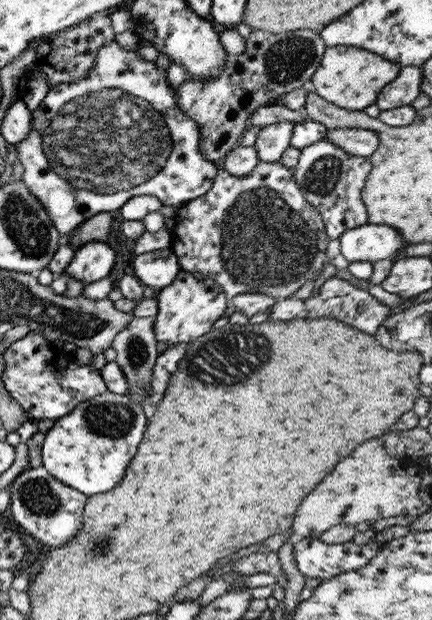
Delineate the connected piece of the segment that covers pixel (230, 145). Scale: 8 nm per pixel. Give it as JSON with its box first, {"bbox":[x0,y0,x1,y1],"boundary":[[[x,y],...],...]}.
{"bbox":[176,30,327,163],"boundary":[[[253,30],[244,42],[245,49],[241,54],[227,53],[217,78],[186,79],[176,90],[177,107],[197,121],[201,133],[199,149],[210,161],[219,163],[240,144],[255,109],[308,85],[327,47],[314,30],[283,30],[277,34]]]}

